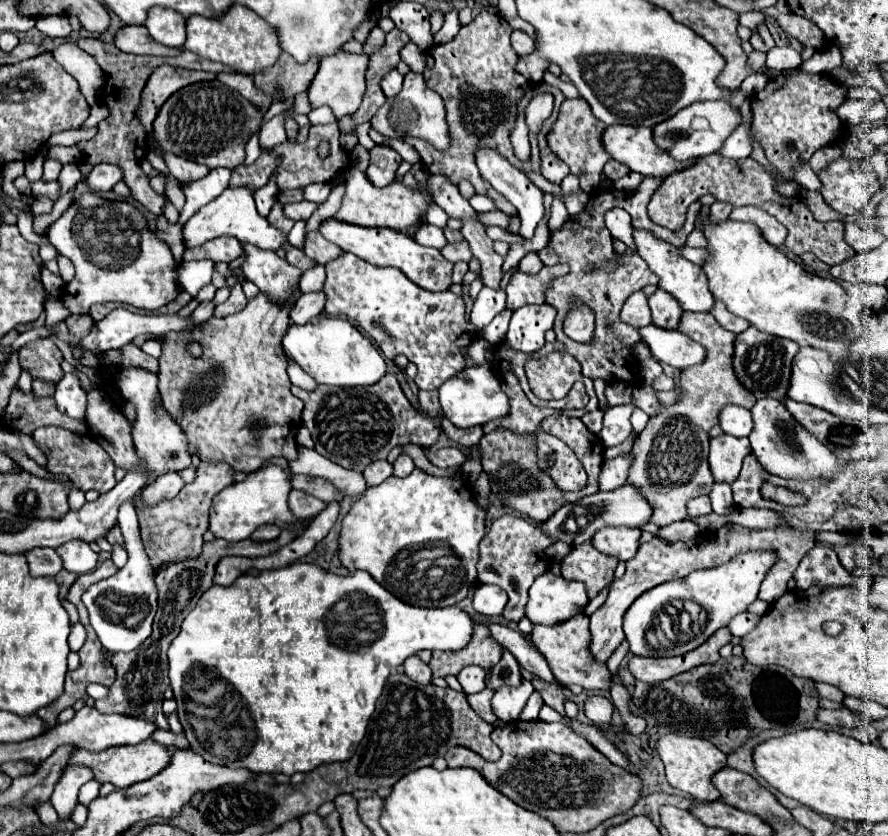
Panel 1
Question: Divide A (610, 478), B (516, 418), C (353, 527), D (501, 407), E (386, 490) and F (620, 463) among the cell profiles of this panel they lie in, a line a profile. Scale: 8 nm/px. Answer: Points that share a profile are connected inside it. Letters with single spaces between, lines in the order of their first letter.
A F
B
C E
D

